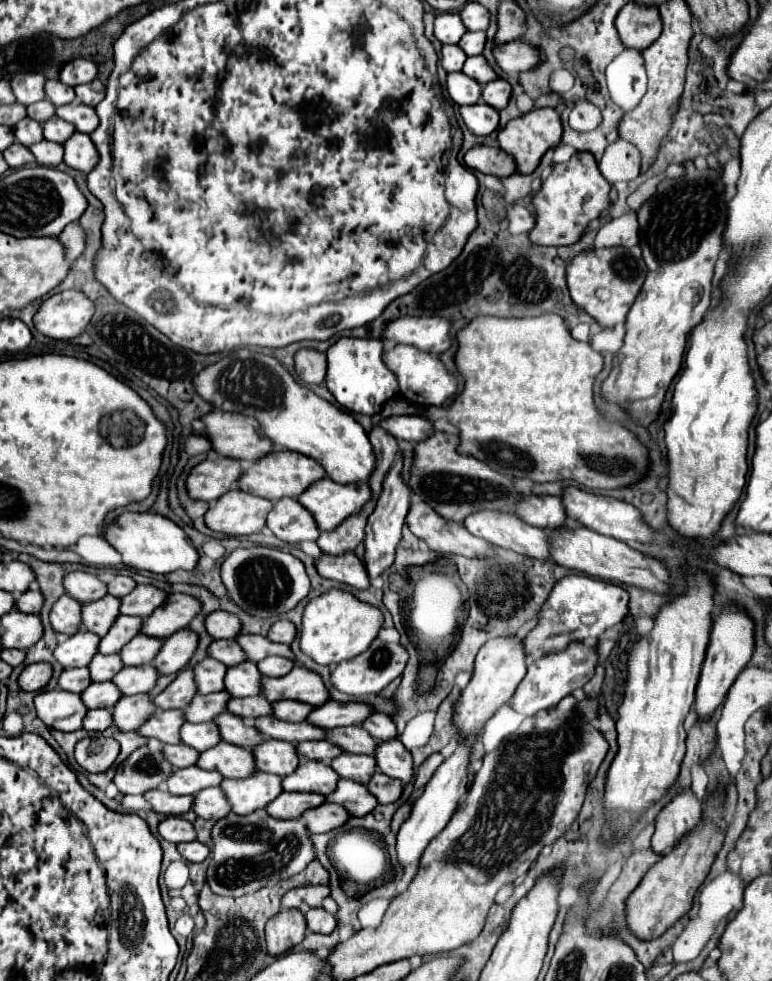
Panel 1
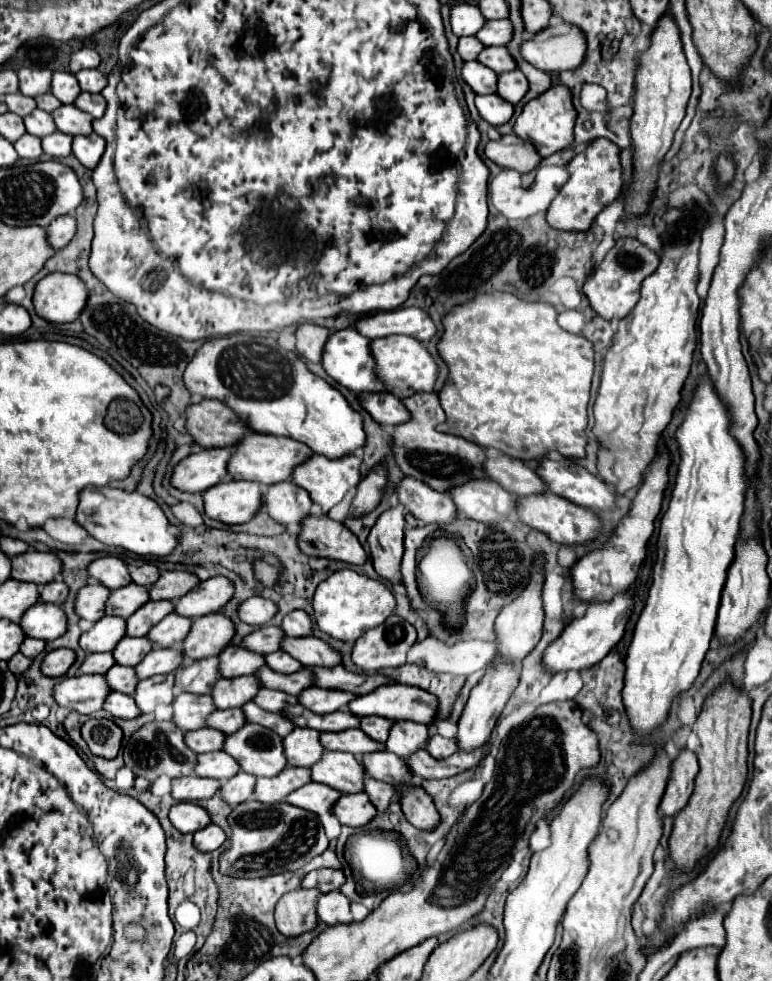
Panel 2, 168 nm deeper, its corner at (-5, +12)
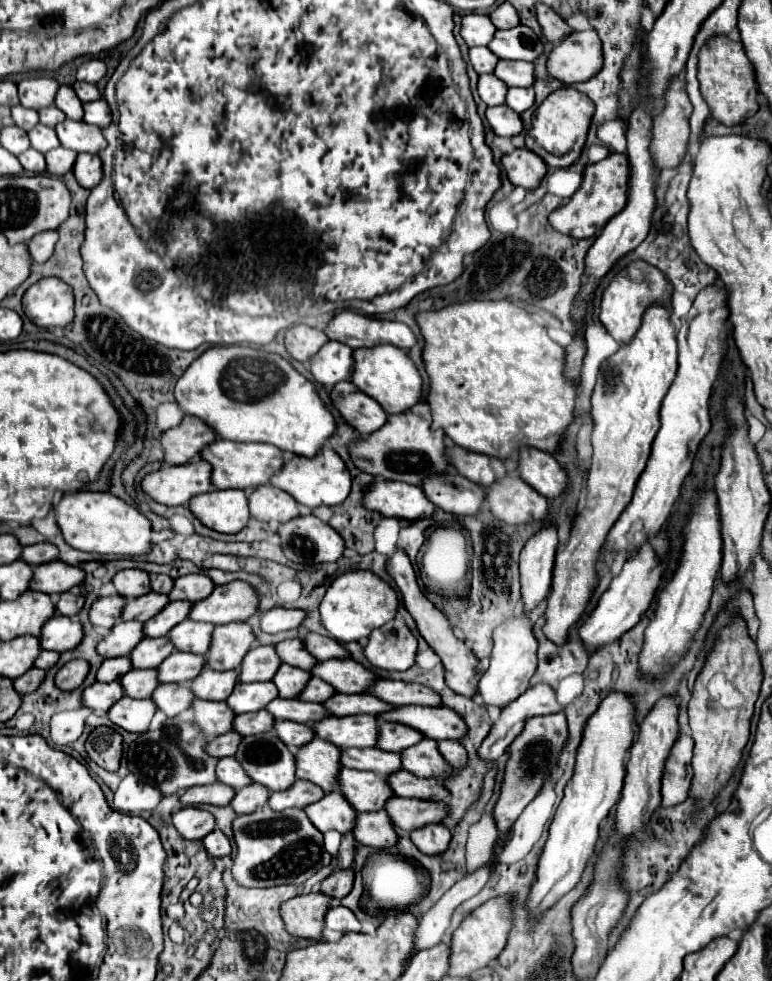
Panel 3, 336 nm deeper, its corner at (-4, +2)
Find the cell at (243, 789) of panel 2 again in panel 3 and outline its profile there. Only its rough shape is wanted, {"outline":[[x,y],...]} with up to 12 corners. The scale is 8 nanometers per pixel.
{"outline":[[260,783],[236,791],[230,807],[238,815],[266,805],[268,791]]}

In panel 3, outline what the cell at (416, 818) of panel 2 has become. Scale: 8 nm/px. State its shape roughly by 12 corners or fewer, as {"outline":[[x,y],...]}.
{"outline":[[440,823],[418,827],[412,843],[426,855],[444,853],[452,835]]}

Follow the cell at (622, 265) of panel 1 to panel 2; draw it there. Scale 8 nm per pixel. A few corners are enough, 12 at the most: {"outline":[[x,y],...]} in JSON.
{"outline":[[617,239],[585,281],[597,315],[623,319],[659,255]]}

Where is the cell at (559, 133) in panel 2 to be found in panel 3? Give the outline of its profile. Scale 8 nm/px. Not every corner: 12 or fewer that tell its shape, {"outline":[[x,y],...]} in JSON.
{"outline":[[572,87],[532,115],[526,147],[554,169],[582,153],[594,103]]}

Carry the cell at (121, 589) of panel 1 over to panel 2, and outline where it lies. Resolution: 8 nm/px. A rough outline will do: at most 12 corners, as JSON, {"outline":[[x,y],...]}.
{"outline":[[155,565],[131,567],[135,583],[151,587],[159,579]]}

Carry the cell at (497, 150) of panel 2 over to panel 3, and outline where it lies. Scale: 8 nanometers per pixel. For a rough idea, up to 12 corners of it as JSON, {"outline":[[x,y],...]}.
{"outline":[[526,147],[504,155],[508,181],[536,189],[548,171]]}

